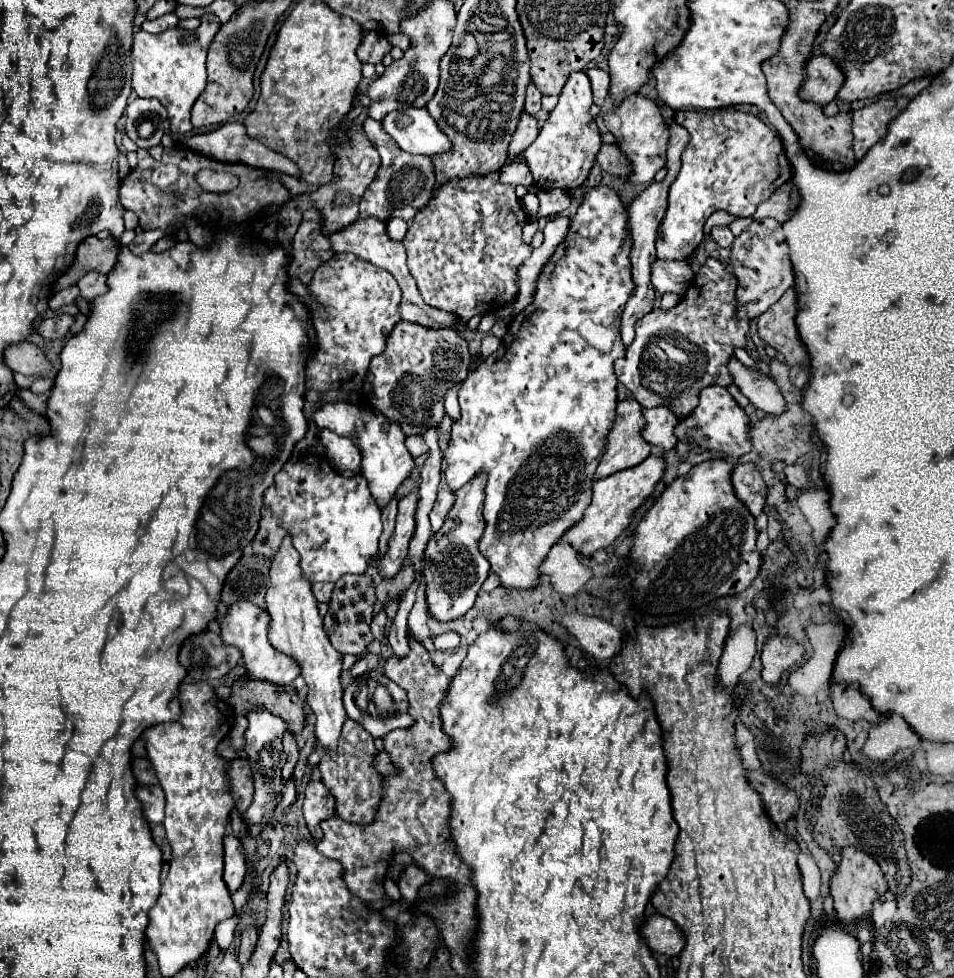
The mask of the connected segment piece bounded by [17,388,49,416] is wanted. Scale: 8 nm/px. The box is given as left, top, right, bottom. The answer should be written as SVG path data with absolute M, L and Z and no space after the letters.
M17 390L17 396L23 400L23 404L29 408L29 410L33 410L33 412L37 412L37 414L41 414L41 416L45 416L47 414L47 394L33 394L31 390Z

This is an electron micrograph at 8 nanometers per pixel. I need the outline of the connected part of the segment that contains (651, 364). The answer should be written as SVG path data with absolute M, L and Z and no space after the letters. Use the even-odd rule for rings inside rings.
M707 258L675 308L653 308L637 320L633 344L627 348L623 358L615 360L615 376L627 390L633 392L635 400L643 408L667 406L677 418L683 418L695 410L699 392L705 386L731 384L727 356L733 354L733 346L745 348L745 336L749 330L747 320L737 322L733 318L735 288L735 278L725 270L725 266L715 258ZM659 340L683 350L689 356L689 362L673 362L661 350Z

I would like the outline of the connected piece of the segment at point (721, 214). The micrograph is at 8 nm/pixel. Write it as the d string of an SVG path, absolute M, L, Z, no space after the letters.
M719 210L719 212L715 212L715 214L707 220L707 224L705 224L705 232L709 232L713 226L719 226L719 224L729 226L729 224L735 222L735 220L737 220L737 216L729 214L729 212L725 212L725 210Z

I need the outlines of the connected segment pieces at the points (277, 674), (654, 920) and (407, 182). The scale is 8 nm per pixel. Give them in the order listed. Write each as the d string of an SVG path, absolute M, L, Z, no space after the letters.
M249 600L233 602L221 616L221 640L241 652L241 664L245 666L245 676L253 680L267 680L275 686L289 686L299 676L299 666L287 660L281 652L275 652L267 640L267 612Z
M649 916L641 928L641 936L653 952L667 956L677 956L685 946L683 930L665 916Z
M365 118L363 120L363 130L367 134L367 138L375 144L375 148L381 154L381 166L379 172L375 176L375 180L369 184L367 192L363 194L361 200L361 218L363 216L377 216L379 220L387 220L387 212L391 206L413 206L417 210L421 210L433 196L433 184L435 184L435 174L431 170L431 160L427 156L419 156L419 154L411 154L405 152L403 148L399 148L391 136L387 136L387 132L383 132L381 122L373 120L373 118Z

